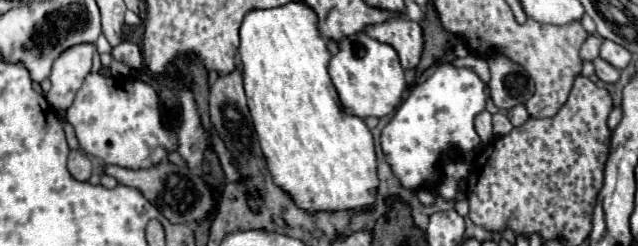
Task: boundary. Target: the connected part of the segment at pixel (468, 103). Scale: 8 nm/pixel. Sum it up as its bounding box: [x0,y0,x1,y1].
[381,65,487,191]

